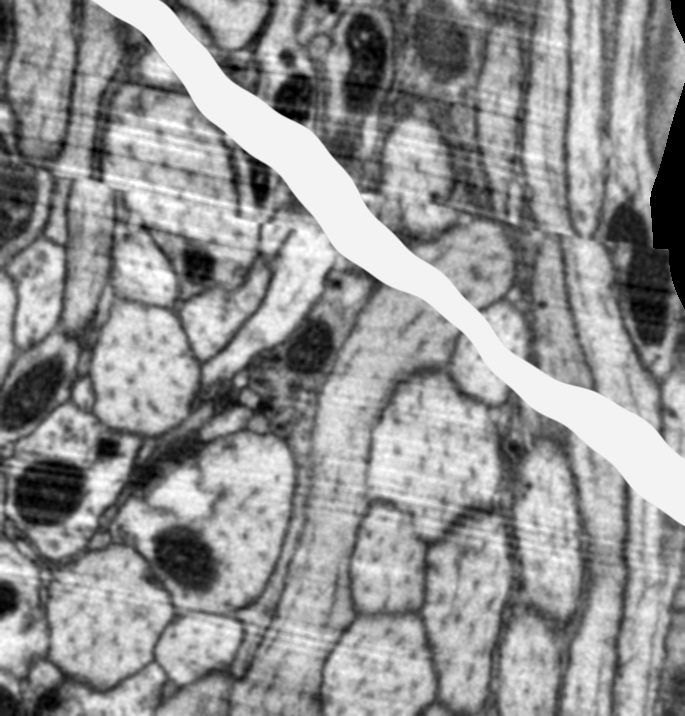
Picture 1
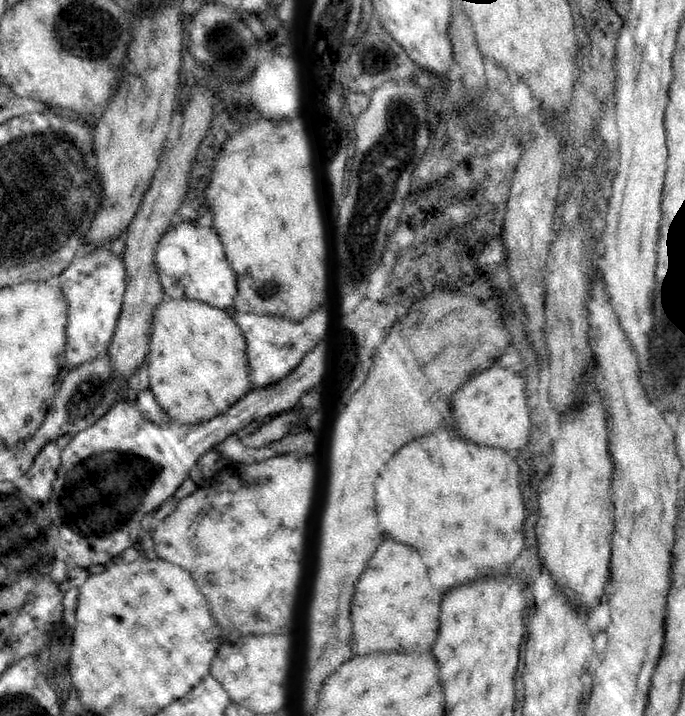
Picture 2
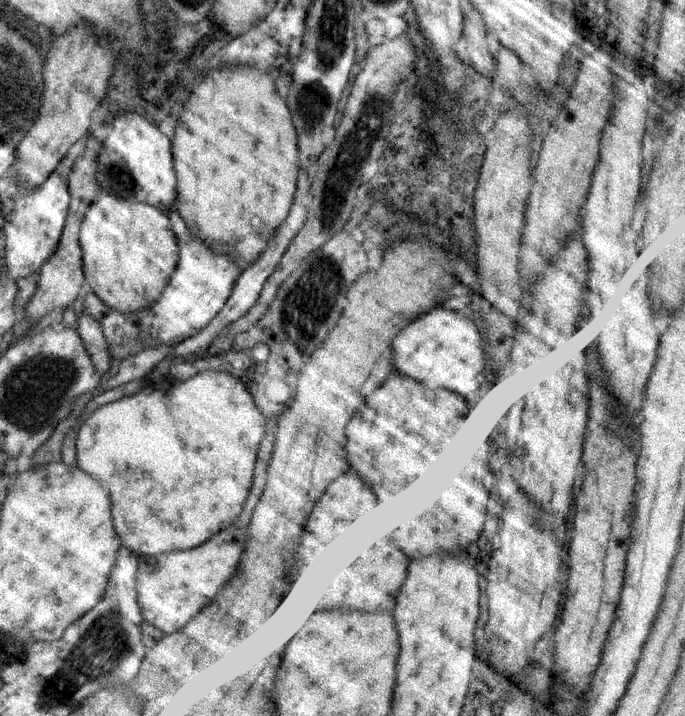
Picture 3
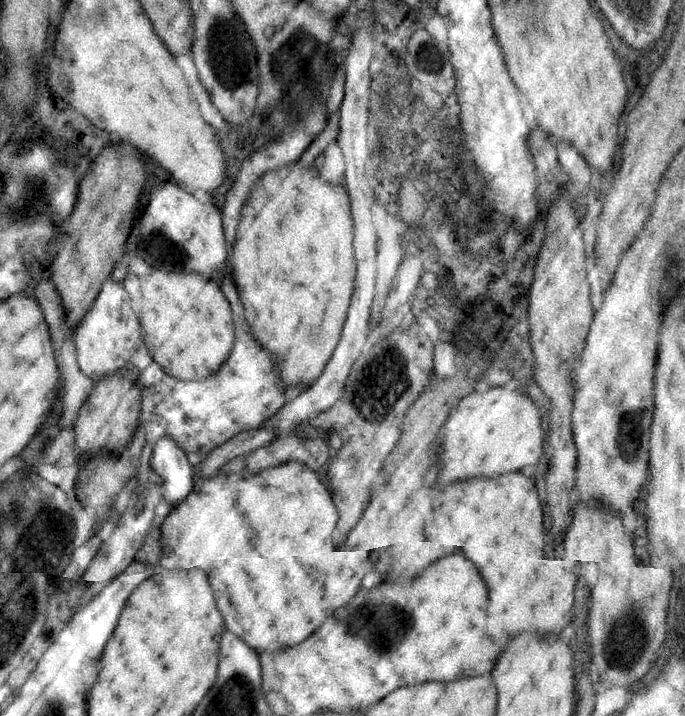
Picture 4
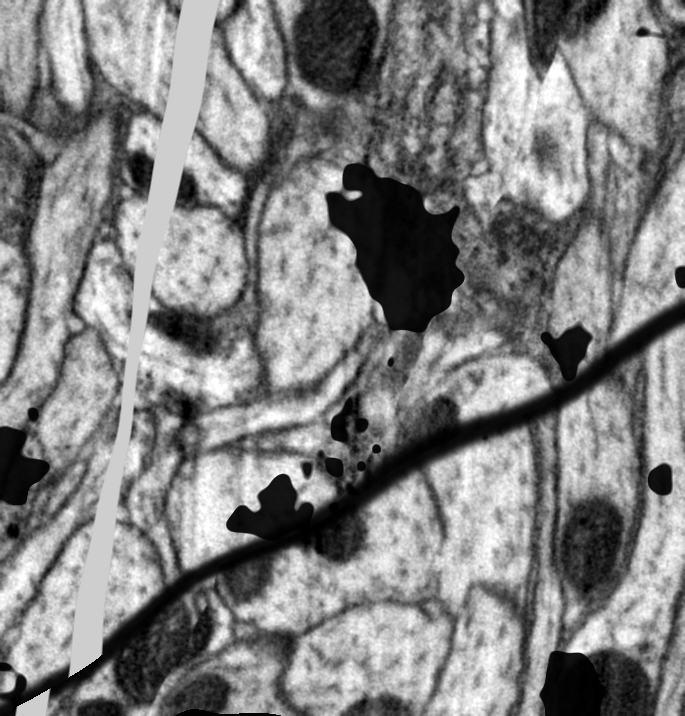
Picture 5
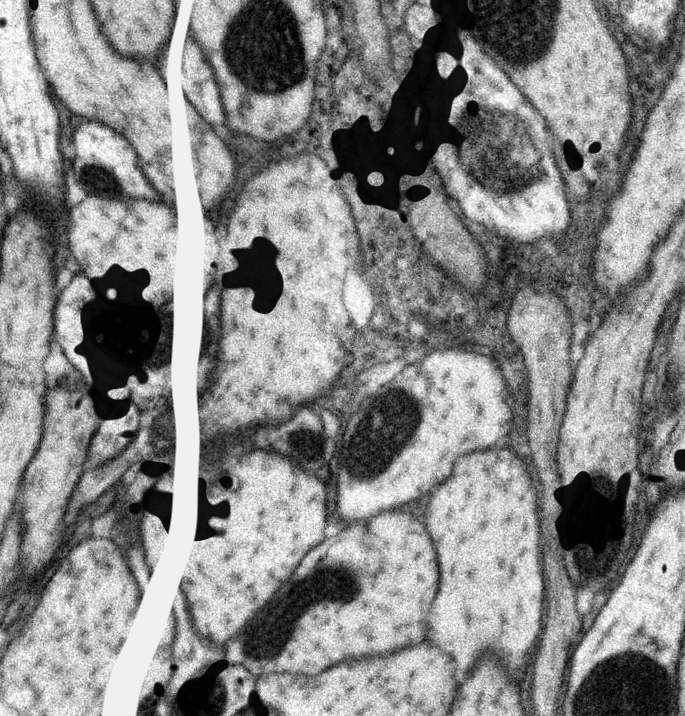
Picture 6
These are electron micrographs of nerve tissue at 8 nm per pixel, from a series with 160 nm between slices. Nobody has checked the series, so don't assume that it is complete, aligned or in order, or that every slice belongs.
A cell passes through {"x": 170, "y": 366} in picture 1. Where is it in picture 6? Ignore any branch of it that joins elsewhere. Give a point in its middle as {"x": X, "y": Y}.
{"x": 136, "y": 253}

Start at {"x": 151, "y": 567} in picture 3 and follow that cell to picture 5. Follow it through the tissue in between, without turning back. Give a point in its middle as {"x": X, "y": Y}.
{"x": 366, "y": 530}

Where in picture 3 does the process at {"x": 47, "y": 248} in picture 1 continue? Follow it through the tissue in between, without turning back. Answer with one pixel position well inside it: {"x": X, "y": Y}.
{"x": 34, "y": 220}

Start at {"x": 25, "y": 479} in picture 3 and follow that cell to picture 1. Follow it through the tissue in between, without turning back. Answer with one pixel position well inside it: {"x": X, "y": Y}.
{"x": 104, "y": 612}

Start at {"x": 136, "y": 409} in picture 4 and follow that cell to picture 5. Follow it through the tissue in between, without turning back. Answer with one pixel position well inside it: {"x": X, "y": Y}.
{"x": 73, "y": 413}

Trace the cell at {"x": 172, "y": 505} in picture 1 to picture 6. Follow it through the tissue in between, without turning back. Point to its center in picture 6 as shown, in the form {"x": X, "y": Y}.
{"x": 230, "y": 551}

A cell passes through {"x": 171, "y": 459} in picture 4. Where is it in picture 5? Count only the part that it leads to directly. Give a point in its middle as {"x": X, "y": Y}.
{"x": 169, "y": 650}

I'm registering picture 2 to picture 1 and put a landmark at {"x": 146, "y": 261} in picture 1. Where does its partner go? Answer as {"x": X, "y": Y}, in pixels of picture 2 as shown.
{"x": 214, "y": 266}

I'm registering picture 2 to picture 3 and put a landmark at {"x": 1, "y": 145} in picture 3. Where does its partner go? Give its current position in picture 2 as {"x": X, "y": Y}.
{"x": 46, "y": 250}

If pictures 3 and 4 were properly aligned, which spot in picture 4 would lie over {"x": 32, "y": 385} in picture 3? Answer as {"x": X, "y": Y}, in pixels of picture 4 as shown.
{"x": 105, "y": 478}

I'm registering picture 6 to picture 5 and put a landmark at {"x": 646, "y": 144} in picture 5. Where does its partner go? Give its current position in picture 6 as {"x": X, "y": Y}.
{"x": 606, "y": 129}

